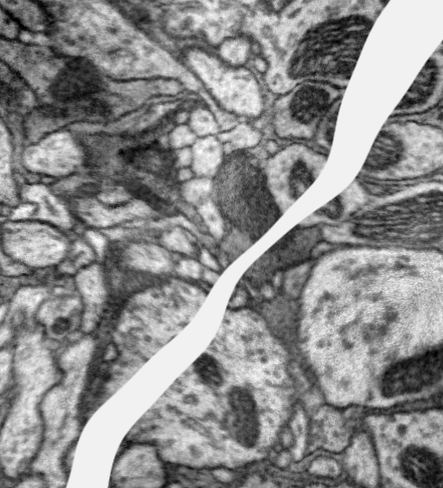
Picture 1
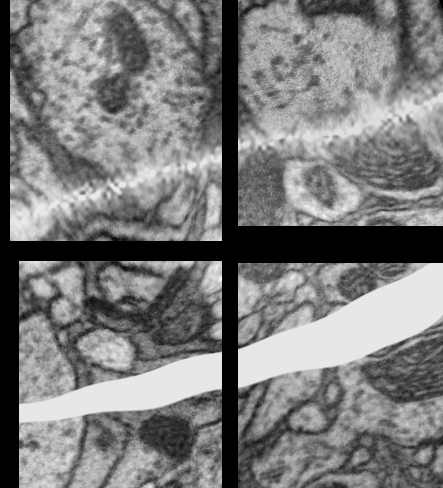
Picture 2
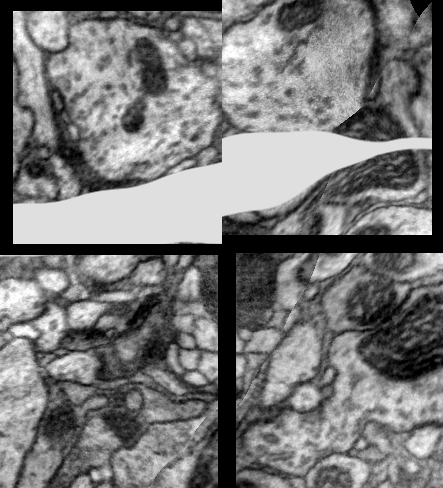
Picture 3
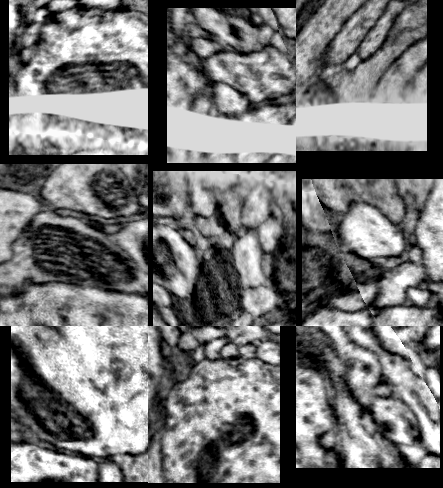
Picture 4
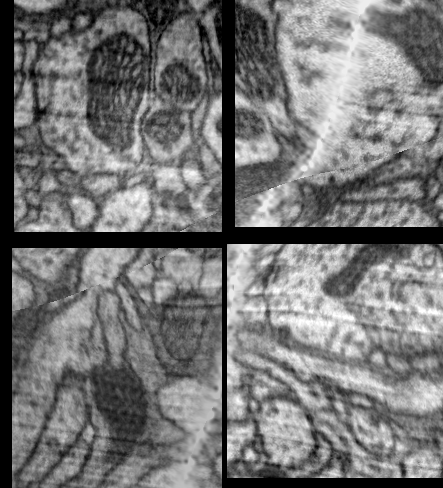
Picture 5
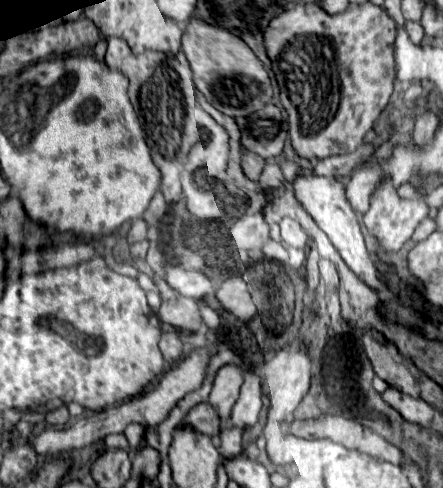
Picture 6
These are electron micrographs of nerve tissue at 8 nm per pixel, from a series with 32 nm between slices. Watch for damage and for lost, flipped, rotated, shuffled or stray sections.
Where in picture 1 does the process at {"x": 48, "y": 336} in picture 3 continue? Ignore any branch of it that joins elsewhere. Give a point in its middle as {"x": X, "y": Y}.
{"x": 52, "y": 211}

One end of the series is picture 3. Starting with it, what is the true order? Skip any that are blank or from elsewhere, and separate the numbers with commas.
3, 1, 2, 4, 5, 6

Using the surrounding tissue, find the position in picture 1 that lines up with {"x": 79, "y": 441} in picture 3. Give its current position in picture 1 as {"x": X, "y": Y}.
{"x": 18, "y": 71}

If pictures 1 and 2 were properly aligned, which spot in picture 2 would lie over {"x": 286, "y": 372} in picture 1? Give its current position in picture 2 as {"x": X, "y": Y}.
{"x": 199, "y": 75}

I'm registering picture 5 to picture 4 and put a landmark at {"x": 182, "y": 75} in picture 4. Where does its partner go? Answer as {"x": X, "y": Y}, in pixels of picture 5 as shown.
{"x": 79, "y": 166}

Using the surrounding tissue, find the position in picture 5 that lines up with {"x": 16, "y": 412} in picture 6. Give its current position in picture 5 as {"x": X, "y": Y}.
{"x": 437, "y": 348}

